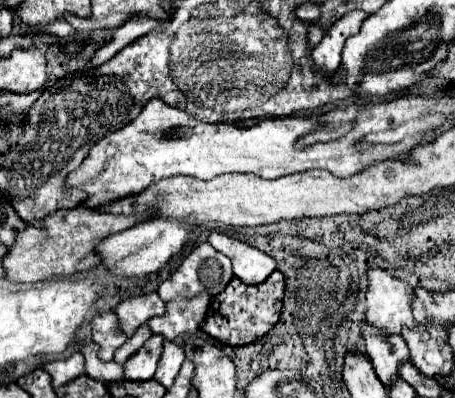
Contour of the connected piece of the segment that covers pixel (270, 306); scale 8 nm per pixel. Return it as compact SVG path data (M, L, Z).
M275 270L265 282L255 286L243 284L239 278L233 278L227 284L227 288L213 298L213 304L209 306L209 316L205 316L205 324L201 324L201 330L205 330L221 344L229 346L251 344L255 338L265 336L277 324L281 314L283 292L285 292L285 282L279 270Z

